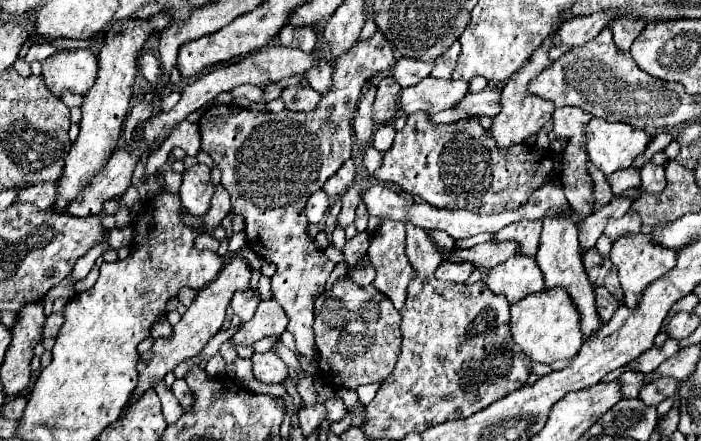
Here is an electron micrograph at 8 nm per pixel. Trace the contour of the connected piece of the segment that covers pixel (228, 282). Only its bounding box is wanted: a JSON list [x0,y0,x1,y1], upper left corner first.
[125,256,251,410]

